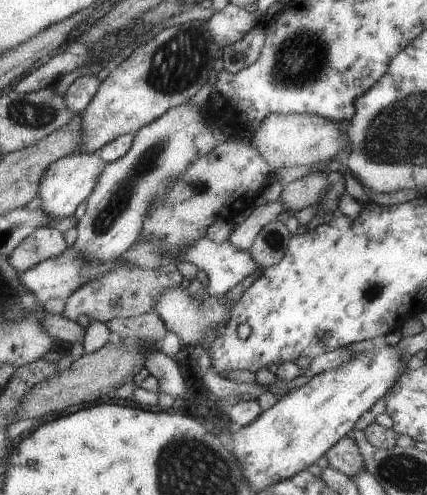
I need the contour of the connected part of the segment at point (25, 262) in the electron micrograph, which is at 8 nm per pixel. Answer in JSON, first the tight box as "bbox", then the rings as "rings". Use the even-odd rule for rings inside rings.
{"bbox":[9,227,69,272],"rings":[[[41,227],[32,232],[9,257],[19,272],[25,272],[49,258],[55,258],[69,248],[63,232],[52,227]]]}

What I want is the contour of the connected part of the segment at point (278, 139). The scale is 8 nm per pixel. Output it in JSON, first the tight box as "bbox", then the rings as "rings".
{"bbox":[253,113,350,168],"rings":[[[273,113],[269,115],[261,128],[253,134],[254,144],[265,156],[273,168],[305,166],[333,161],[345,146],[350,145],[349,125],[346,132],[341,132],[343,124],[328,118],[307,113]]]}

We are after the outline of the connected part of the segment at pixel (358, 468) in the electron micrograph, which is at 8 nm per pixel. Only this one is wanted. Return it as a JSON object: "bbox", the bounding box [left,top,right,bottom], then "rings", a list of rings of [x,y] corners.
{"bbox":[327,435,367,479],"rings":[[[347,435],[344,439],[334,444],[327,453],[331,467],[347,473],[347,476],[355,479],[357,474],[367,470],[365,456],[359,448],[359,444]]]}

